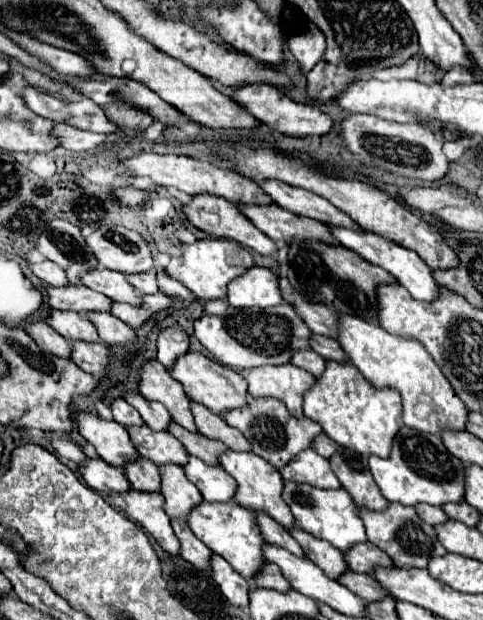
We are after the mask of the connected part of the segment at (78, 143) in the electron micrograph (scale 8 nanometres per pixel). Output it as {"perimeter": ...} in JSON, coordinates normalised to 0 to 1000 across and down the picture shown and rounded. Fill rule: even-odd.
{"perimeter":[[[124,198],[124,205],[116,205],[116,218],[124,218],[124,237],[157,244],[157,247],[195,244],[207,231],[219,227],[219,218],[190,215],[190,211],[170,211],[170,208],[133,202],[133,198]]]}

